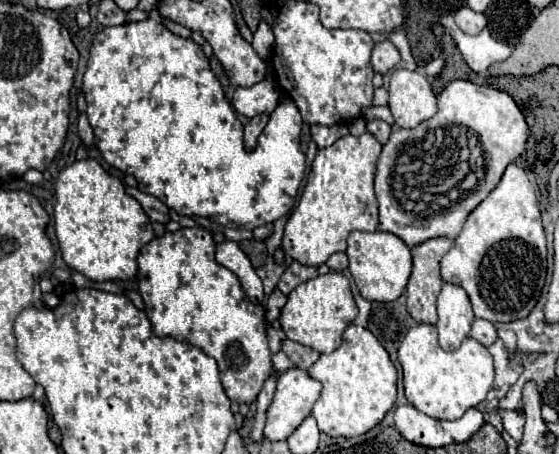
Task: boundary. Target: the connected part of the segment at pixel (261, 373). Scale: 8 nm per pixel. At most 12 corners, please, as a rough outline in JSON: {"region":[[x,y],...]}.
{"region":[[202,227],[140,249],[158,337],[204,349],[226,395],[274,373],[266,311]]}

